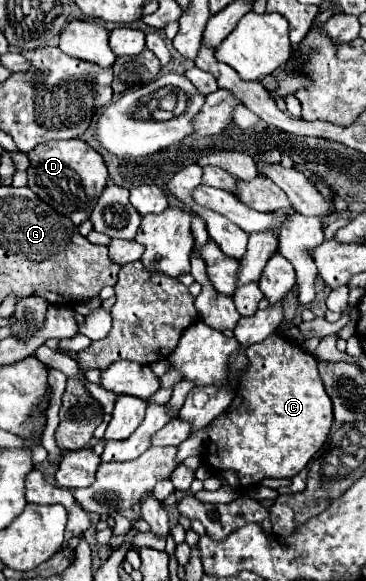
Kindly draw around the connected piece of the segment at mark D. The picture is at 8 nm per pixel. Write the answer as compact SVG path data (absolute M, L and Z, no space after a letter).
M82 139L50 141L40 143L28 153L28 187L44 201L50 203L58 213L72 219L74 225L86 221L108 181L108 171L104 159Z

